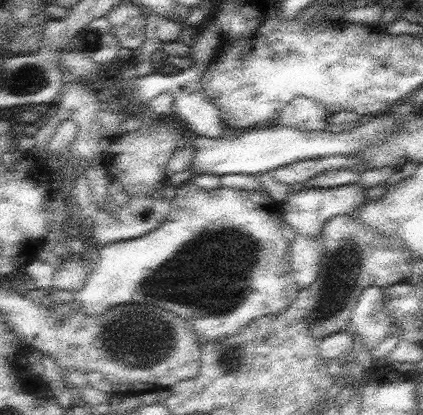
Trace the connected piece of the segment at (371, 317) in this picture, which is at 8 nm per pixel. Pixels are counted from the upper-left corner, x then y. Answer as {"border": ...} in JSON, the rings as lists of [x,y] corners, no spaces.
{"border":[[[368,286],[365,288],[355,308],[352,310],[349,330],[352,333],[357,333],[367,347],[367,350],[371,351],[377,344],[382,342],[386,336],[391,335],[389,329],[392,323],[393,319],[391,313],[388,311],[384,301],[384,288],[380,286]]]}

